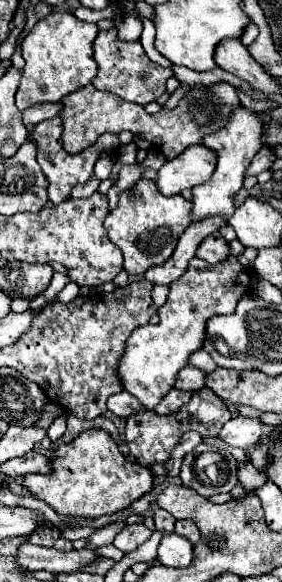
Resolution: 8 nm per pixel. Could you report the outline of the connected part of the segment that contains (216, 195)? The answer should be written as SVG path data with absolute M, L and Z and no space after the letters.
M240 103L232 111L232 117L230 117L228 125L224 125L224 129L218 129L216 133L204 137L202 143L218 153L218 165L216 165L216 171L214 171L210 181L206 181L200 187L194 187L192 221L200 221L200 219L206 219L206 217L212 217L212 215L222 215L224 219L228 219L234 213L232 197L236 195L236 191L242 189L244 171L248 169L250 161L254 159L254 155L264 145L262 143L262 121L252 109L248 109Z

